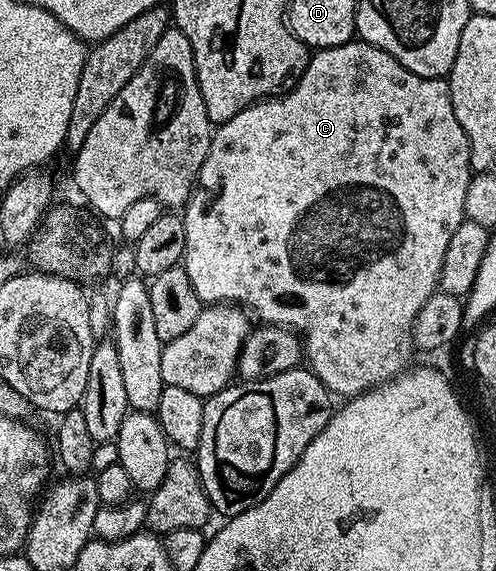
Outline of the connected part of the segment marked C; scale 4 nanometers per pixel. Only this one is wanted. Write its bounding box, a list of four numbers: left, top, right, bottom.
[183,40,473,400]

